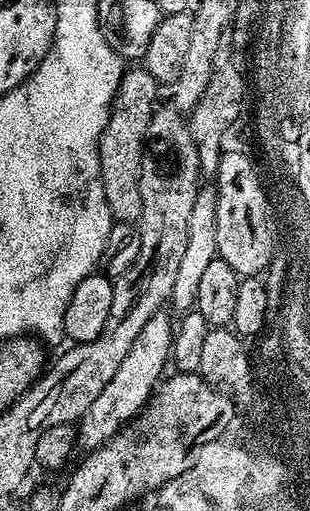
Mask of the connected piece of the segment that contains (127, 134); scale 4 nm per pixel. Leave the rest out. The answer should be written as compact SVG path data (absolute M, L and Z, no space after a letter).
M131 66L126 69L119 83L119 93L111 106L105 130L99 139L99 173L105 190L105 202L111 211L112 221L120 224L135 224L141 218L141 158L143 145L148 137L147 127L155 113L160 85L155 83L146 68Z

